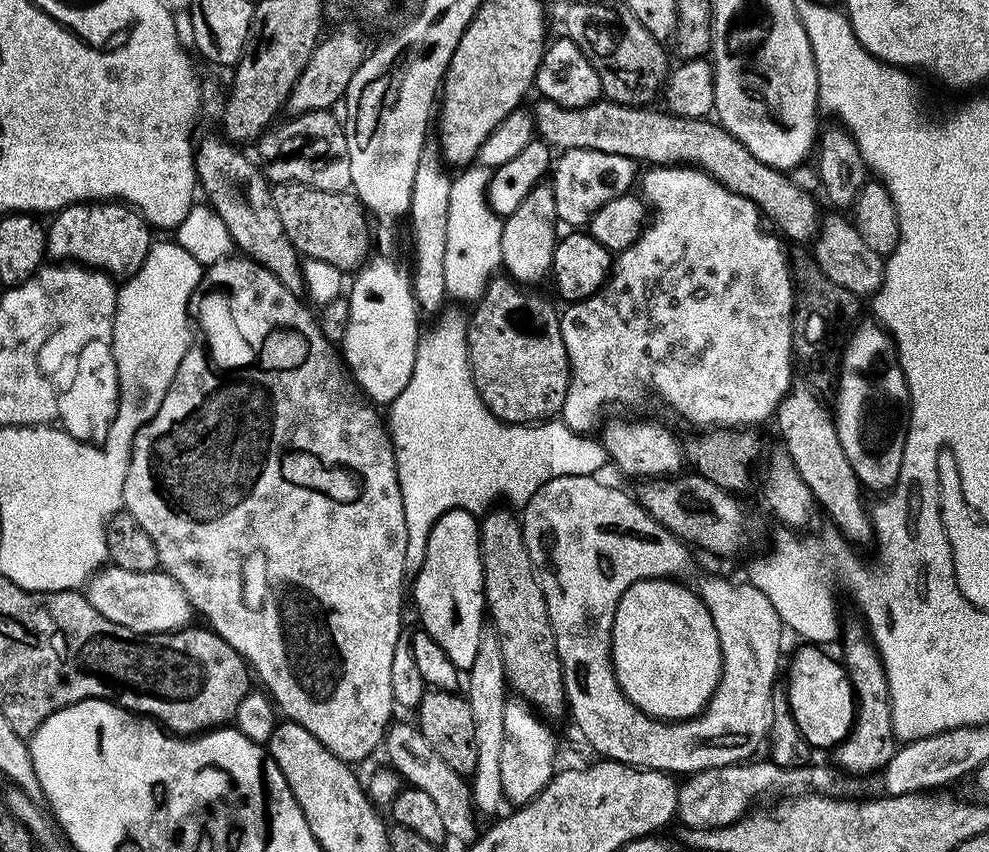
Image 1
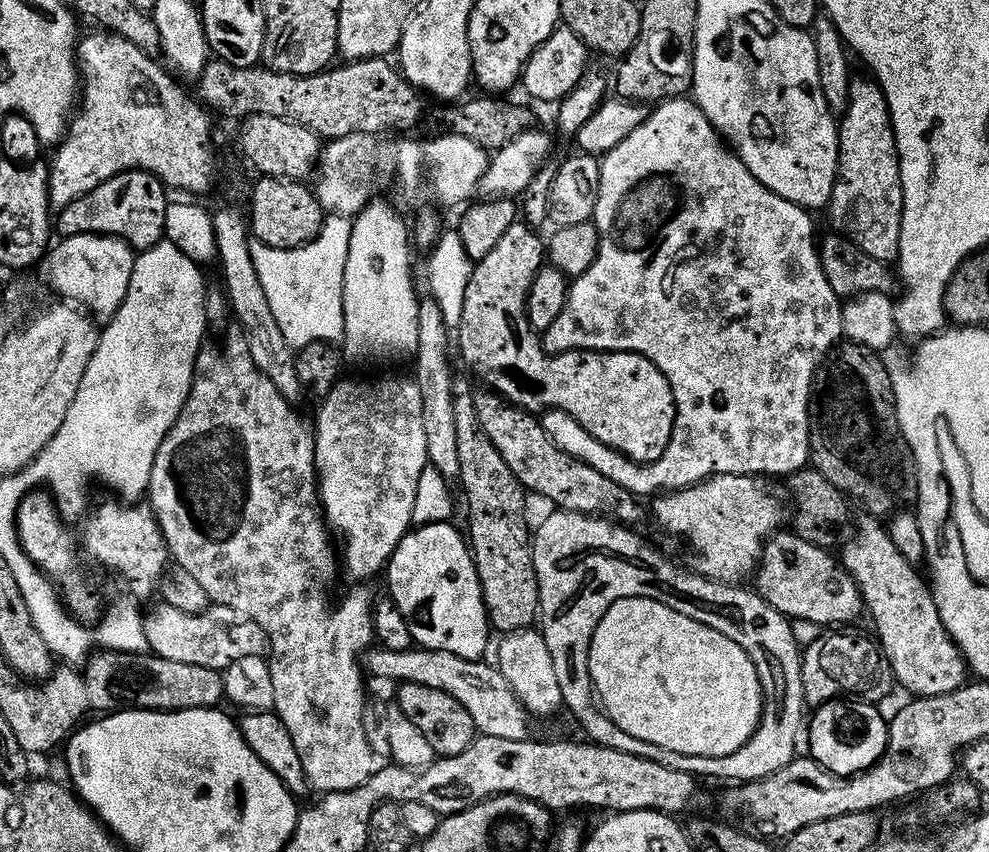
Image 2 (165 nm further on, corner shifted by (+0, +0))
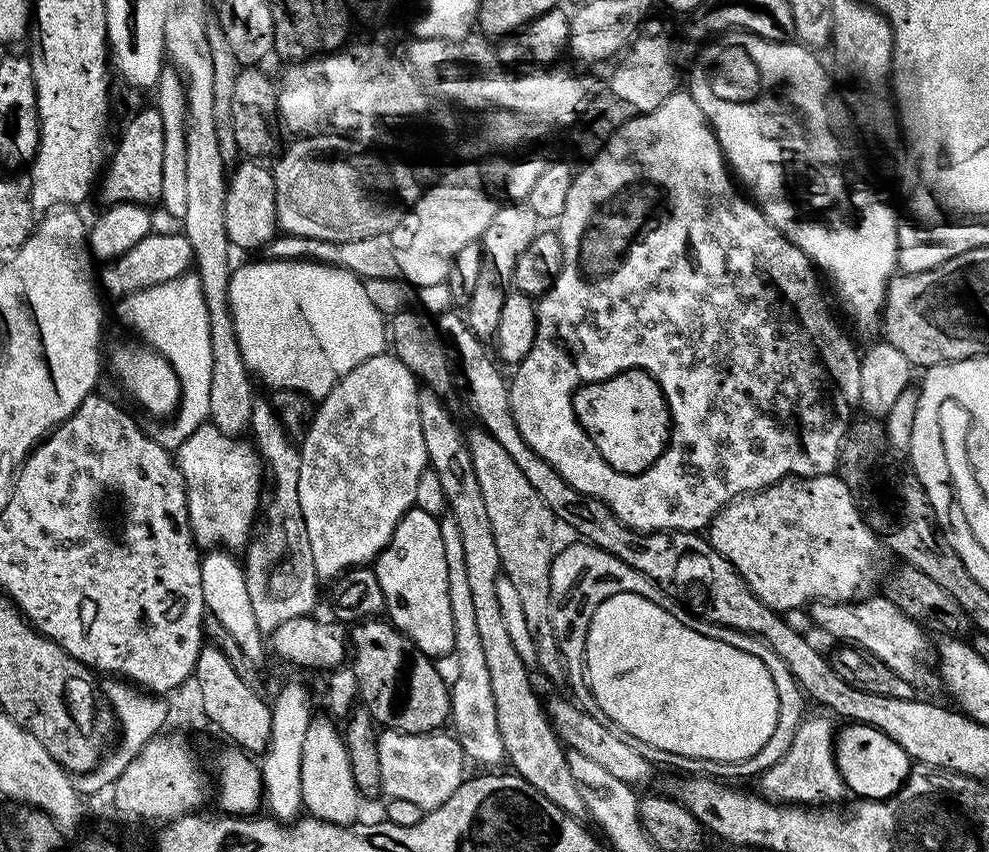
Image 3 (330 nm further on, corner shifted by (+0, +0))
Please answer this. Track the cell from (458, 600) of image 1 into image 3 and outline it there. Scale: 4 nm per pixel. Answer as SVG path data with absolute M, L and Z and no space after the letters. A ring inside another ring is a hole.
M413 506L401 518L387 548L376 556L374 567L382 586L387 619L412 641L415 648L430 657L439 658L447 652L449 655L456 647L454 614L450 614L450 590L446 586L446 554L442 551L440 522L435 515L432 517L426 509L420 507Z

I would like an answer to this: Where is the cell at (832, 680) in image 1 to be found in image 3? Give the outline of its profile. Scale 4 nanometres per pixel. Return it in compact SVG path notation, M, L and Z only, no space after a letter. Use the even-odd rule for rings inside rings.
M851 722L843 725L844 729L837 731L834 736L836 749L836 765L840 777L844 779L845 789L853 792L853 797L866 800L884 800L894 796L904 785L904 780L910 771L910 757L898 742L894 742L882 730L865 724Z

